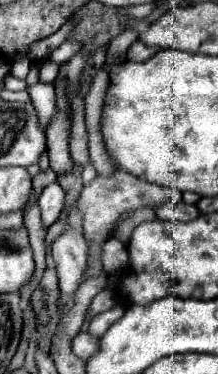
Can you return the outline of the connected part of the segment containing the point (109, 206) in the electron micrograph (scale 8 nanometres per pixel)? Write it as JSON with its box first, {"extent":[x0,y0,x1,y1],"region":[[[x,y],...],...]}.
{"extent":[77,169,181,279],"region":[[[117,169],[117,173],[113,177],[97,175],[91,185],[83,187],[77,205],[79,205],[79,211],[83,213],[83,233],[85,233],[87,239],[93,241],[91,251],[89,251],[89,263],[87,263],[85,279],[101,273],[101,269],[103,269],[101,267],[101,247],[107,241],[107,237],[113,235],[115,223],[123,213],[129,213],[129,211],[133,211],[141,205],[155,207],[155,205],[161,205],[161,203],[167,203],[167,201],[181,201],[181,193],[171,189],[171,187],[151,185],[151,183],[147,183],[143,179],[137,179],[137,177],[133,177],[133,175],[129,175],[121,169]]]}

